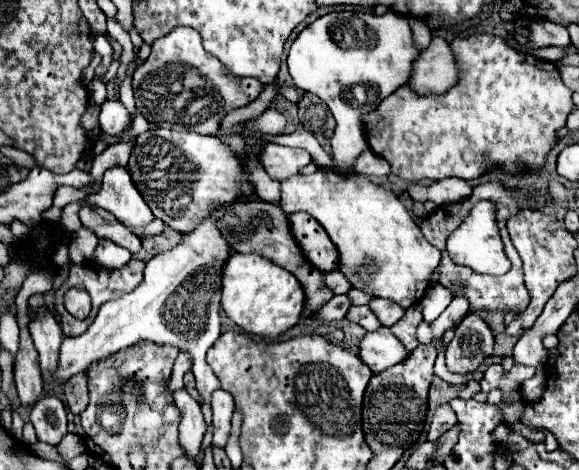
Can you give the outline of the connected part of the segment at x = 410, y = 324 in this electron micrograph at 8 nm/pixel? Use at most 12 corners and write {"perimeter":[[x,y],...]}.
{"perimeter":[[420,305],[392,327],[392,333],[410,351],[418,345],[416,327],[422,321]]}

